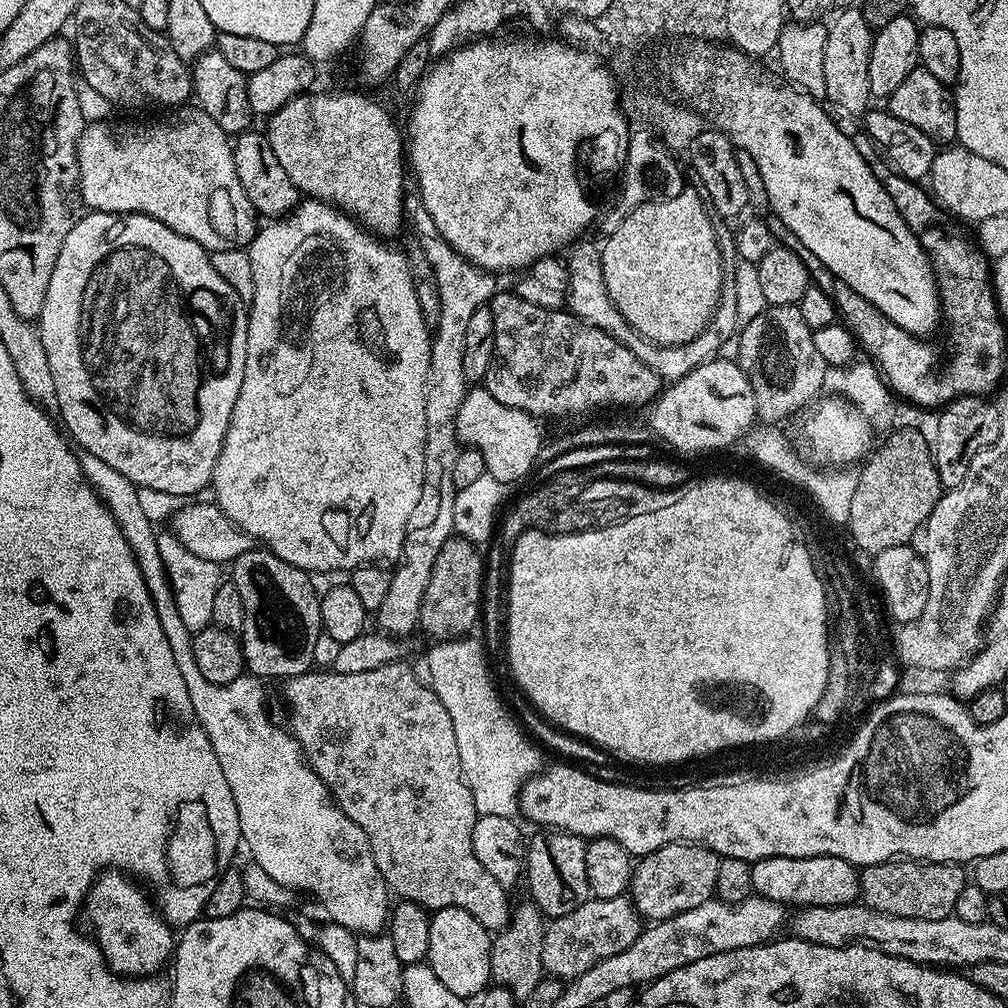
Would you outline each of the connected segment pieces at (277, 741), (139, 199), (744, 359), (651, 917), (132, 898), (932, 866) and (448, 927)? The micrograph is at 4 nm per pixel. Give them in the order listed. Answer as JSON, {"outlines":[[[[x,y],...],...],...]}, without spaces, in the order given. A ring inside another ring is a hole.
{"outlines":[[[[81,451],[79,453],[80,469],[96,491],[104,505],[114,514],[134,558],[138,562],[138,570],[146,582],[146,590],[156,607],[158,622],[162,624],[162,634],[166,634],[166,642],[170,642],[170,650],[174,650],[174,662],[178,662],[178,671],[182,674],[182,682],[186,682],[186,694],[190,694],[190,706],[194,706],[196,720],[206,730],[206,738],[210,738],[210,746],[214,750],[214,758],[218,758],[218,766],[222,766],[222,774],[226,774],[226,783],[230,785],[230,794],[234,794],[234,806],[238,810],[240,835],[243,847],[248,847],[251,859],[282,887],[301,892],[313,892],[320,899],[322,907],[328,911],[327,919],[341,924],[355,934],[376,934],[387,925],[390,919],[388,896],[390,889],[382,878],[378,866],[374,862],[374,854],[370,850],[370,842],[362,830],[362,826],[354,823],[337,805],[328,787],[318,778],[318,774],[304,758],[300,743],[292,737],[291,731],[283,723],[275,724],[268,713],[268,704],[264,701],[264,688],[257,677],[248,674],[229,684],[206,682],[198,670],[198,662],[194,662],[192,653],[193,632],[183,625],[178,618],[178,608],[174,602],[172,585],[168,581],[167,570],[164,568],[162,544],[152,529],[152,520],[140,501],[141,493],[136,485],[126,478],[126,474],[118,474],[114,466],[102,462],[102,458],[94,458],[94,454]]],[[[180,106],[169,112],[172,112],[169,116],[164,116],[161,120],[152,120],[149,124],[115,124],[115,119],[112,118],[85,123],[83,134],[76,140],[76,157],[80,175],[79,199],[83,203],[85,200],[89,204],[87,207],[93,212],[137,212],[143,216],[154,218],[158,222],[170,226],[170,230],[183,236],[189,236],[209,253],[247,249],[258,231],[258,223],[256,224],[258,213],[252,207],[250,198],[246,198],[246,190],[242,190],[242,182],[238,182],[238,170],[234,170],[233,141],[230,139],[229,133],[224,132],[222,126],[218,126],[218,122],[214,122],[214,118],[210,118],[210,114],[206,114],[198,106]]],[[[795,304],[768,306],[739,329],[735,361],[754,390],[756,414],[761,421],[784,420],[799,408],[807,409],[821,395],[820,387],[830,373],[830,366],[814,346],[813,331],[806,326],[802,310]]],[[[681,842],[667,844],[639,857],[632,870],[630,899],[645,921],[665,920],[674,914],[694,910],[702,902],[713,899],[718,882],[721,857],[702,844]]],[[[105,870],[96,877],[85,895],[82,916],[88,919],[91,935],[108,967],[121,978],[155,977],[159,973],[156,971],[173,959],[177,941],[173,925],[160,915],[149,893],[133,877],[119,870]]],[[[893,858],[880,864],[865,864],[859,869],[859,899],[882,914],[898,918],[946,919],[954,913],[954,902],[962,894],[966,872],[959,863],[935,864],[933,860]]],[[[437,908],[431,917],[432,948],[428,952],[427,964],[452,993],[465,998],[479,996],[492,980],[490,950],[493,937],[474,914],[466,914],[461,908]]]]}

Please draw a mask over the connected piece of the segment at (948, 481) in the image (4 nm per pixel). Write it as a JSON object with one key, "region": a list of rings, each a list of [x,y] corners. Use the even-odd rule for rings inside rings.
{"region":[[[960,396],[943,405],[939,413],[941,416],[936,420],[936,437],[931,437],[930,447],[936,461],[938,478],[945,489],[957,488],[966,478],[974,454],[989,448],[998,438],[1000,410],[990,401],[982,396]]]}

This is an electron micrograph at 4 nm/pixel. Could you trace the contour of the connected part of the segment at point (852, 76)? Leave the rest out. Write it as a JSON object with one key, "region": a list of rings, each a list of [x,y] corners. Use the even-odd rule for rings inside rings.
{"region":[[[853,6],[845,8],[839,13],[833,24],[827,25],[828,37],[826,38],[826,100],[835,105],[841,105],[850,110],[857,118],[863,117],[869,111],[868,100],[872,96],[870,90],[870,50],[874,29],[868,25],[863,11]]]}

